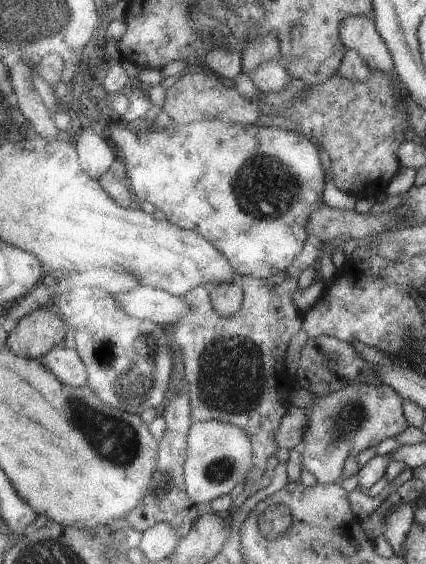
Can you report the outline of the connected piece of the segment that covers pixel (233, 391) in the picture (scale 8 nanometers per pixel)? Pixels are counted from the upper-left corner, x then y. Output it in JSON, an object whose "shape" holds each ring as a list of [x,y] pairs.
{"shape":[[[312,235],[302,254],[284,272],[267,279],[242,277],[243,307],[231,317],[216,312],[210,288],[195,288],[196,292],[186,295],[185,303],[191,311],[171,325],[173,335],[169,342],[184,360],[184,378],[192,386],[193,424],[216,419],[246,429],[255,446],[255,464],[248,478],[252,483],[264,476],[268,458],[278,450],[276,433],[292,406],[292,378],[286,369],[286,352],[292,338],[303,328],[303,314],[294,302],[299,291],[298,278],[306,268],[314,266],[328,245],[321,236]]]}

